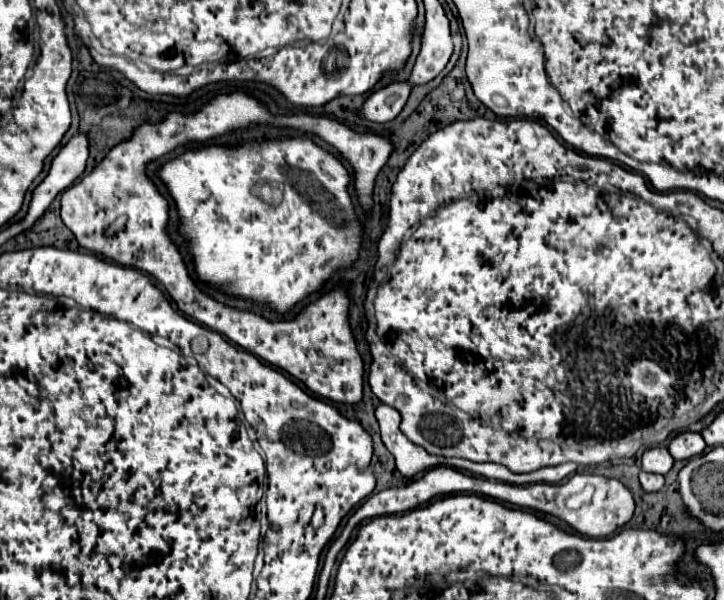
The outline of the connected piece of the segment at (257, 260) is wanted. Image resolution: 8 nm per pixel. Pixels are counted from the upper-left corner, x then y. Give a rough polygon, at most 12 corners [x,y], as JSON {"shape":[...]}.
{"shape":[[308,137],[168,161],[198,279],[288,313],[358,257]]}

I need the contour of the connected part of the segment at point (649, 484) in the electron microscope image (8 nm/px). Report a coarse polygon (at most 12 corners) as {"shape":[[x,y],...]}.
{"shape":[[640,473],[642,489],[660,491],[664,477],[656,473]]}

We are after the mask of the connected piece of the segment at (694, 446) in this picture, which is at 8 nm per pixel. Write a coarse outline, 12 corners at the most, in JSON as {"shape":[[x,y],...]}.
{"shape":[[680,433],[668,451],[676,461],[700,455],[706,443],[700,433]]}

